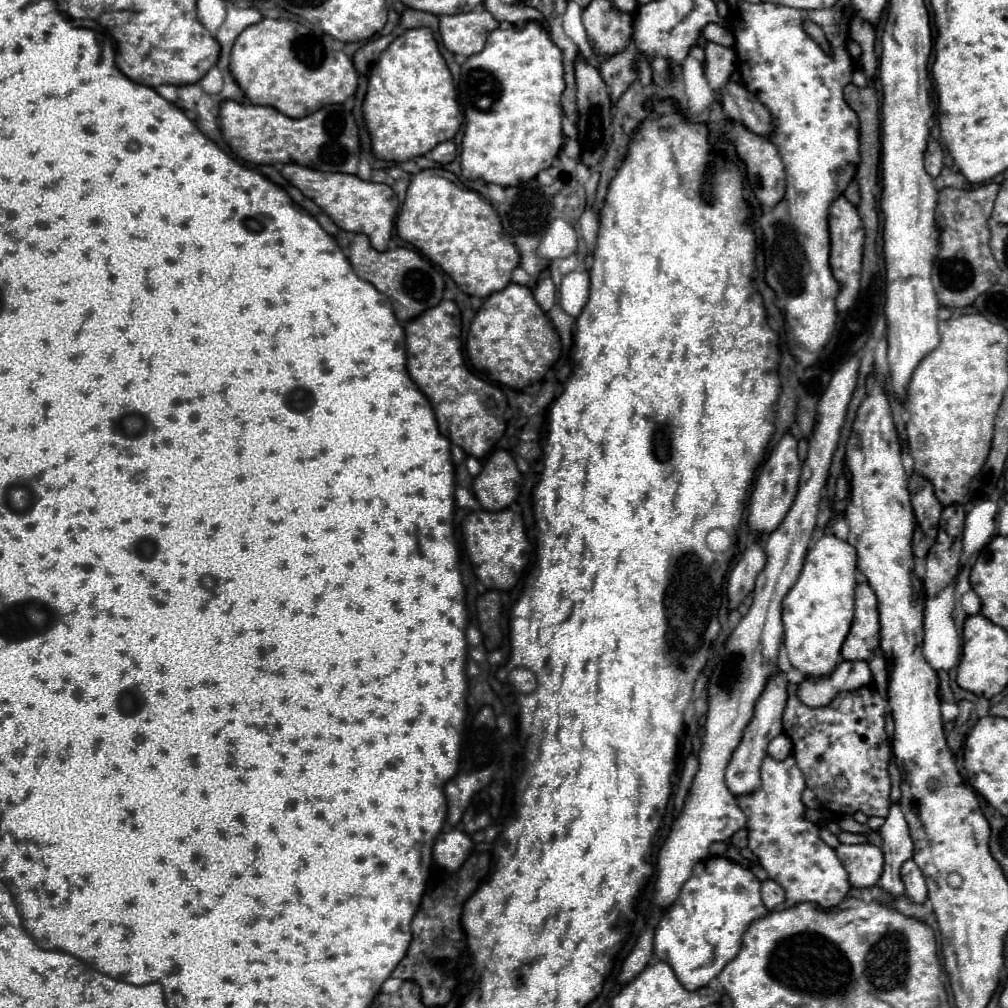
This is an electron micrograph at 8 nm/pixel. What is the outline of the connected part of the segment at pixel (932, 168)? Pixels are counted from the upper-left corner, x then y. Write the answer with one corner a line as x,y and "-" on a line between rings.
932,140
928,144
928,150
926,150
926,156
924,156
924,162
926,162
926,172
936,178
944,166
944,154
942,154
942,148
936,140

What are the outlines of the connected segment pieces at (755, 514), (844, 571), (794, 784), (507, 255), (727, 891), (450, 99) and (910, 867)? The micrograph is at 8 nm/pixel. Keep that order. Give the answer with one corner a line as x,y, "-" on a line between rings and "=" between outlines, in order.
784,434
784,438
772,450
770,458
766,460
766,464
762,466
762,470
758,474
758,480
756,480
752,496
750,496
748,524
750,524
750,530
760,536
776,530
794,502
796,490
798,490
798,480
800,480
800,460
798,460
796,450
798,450
798,440
792,434
=
834,534
820,538
806,556
804,568
782,602
784,646
788,660
806,678
824,678
840,662
840,650
854,618
856,550
=
766,756
762,762
760,788
752,794
738,796
736,802
748,818
748,848
758,856
758,862
768,872
768,878
784,888
784,906
792,908
800,902
814,902
820,908
830,910
846,900
850,890
848,874
838,860
836,850
820,838
818,826
806,820
806,806
800,800
804,788
804,776
796,766
794,756
788,756
782,762
=
422,170
412,178
396,230
404,242
410,242
428,260
444,268
460,290
470,296
486,298
502,290
510,284
510,274
520,264
515,245
502,234
498,212
478,192
458,188
454,182
436,176
434,170
=
710,856
694,866
692,876
682,886
678,900
664,912
654,932
654,954
668,962
680,984
696,992
738,954
748,926
768,914
760,898
760,880
744,866
724,858
=
406,30
380,54
368,78
362,110
372,136
372,154
380,160
406,162
428,154
440,142
456,136
464,116
456,102
452,74
436,46
432,30
=
908,860
902,866
902,880
904,880
904,886
906,886
908,900
914,902
914,904
924,904
926,898
928,898
926,882
924,882
924,876
922,876
920,868
912,860

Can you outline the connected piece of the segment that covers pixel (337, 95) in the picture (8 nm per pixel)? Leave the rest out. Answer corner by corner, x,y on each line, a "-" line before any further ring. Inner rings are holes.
264,18
248,26
232,46
230,72
252,104
272,106
288,118
304,118
324,106
344,104
358,86
354,62
334,48
334,40
292,20

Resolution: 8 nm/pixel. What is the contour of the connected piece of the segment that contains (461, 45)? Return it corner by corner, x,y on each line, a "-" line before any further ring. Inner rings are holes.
466,12
454,16
440,16
440,36
442,44
452,54
472,56
478,54
492,30
498,28
498,22
490,12

